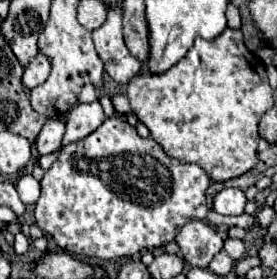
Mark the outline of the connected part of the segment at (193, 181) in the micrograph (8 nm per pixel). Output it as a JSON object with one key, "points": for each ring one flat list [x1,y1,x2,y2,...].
{"points":[[116,116,106,118,90,136,64,146,54,166,40,180,40,186,42,194,34,208,36,224,66,252,102,260,160,248,172,242,186,222,202,220,210,212,206,204,210,178,206,172,198,164,180,164,170,158,158,142,140,138,134,126]]}

